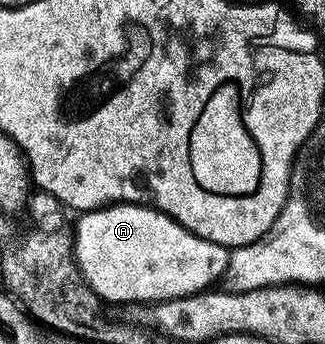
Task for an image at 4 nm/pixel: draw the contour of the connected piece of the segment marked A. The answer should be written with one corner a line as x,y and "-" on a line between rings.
114,203
106,205
104,209
91,209
80,214
75,228
75,256
77,265
81,268
81,274
85,276
85,281
101,296
102,302
109,301
145,301
144,303
156,303
158,301
170,301
176,297
192,297
194,293
199,293
210,288
212,281
217,281
226,276
229,268
230,250
224,245
216,245
191,231
187,231
178,221
171,220
166,213
160,213
158,209
148,205
135,205
132,203

